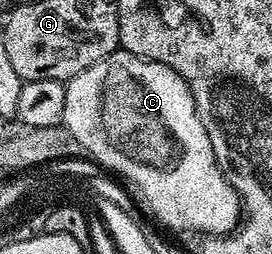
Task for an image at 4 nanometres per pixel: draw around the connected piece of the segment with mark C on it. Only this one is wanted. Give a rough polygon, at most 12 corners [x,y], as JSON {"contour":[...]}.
{"contour":[[119,50],[62,124],[163,229],[244,215],[176,70]]}

